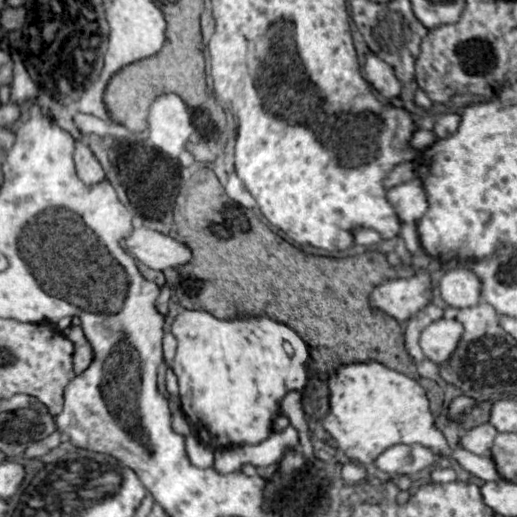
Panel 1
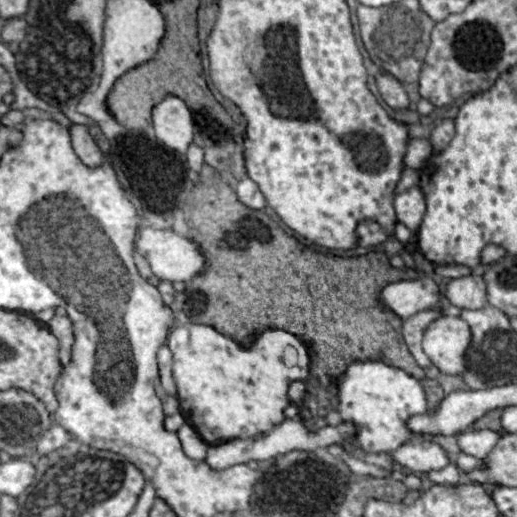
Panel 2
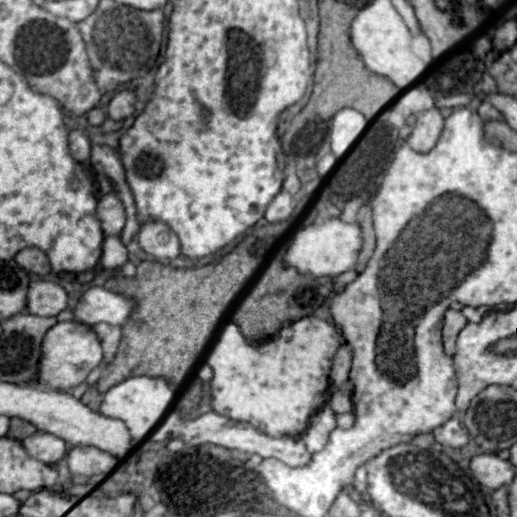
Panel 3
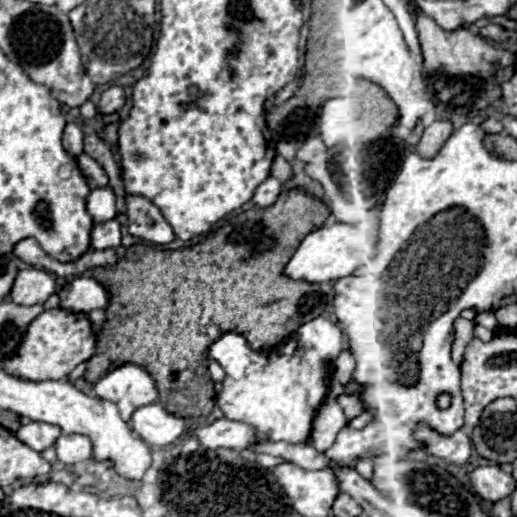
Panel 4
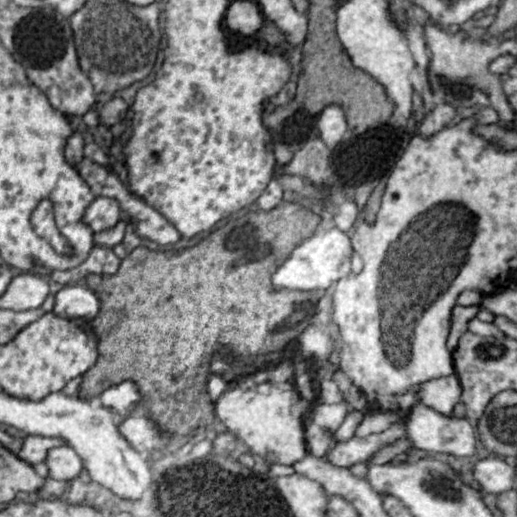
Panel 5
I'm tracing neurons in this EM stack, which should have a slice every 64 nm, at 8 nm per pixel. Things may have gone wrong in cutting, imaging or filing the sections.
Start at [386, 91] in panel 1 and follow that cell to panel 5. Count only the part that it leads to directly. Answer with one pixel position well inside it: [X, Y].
[114, 111]

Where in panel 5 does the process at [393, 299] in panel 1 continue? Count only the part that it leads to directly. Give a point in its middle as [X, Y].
[79, 302]

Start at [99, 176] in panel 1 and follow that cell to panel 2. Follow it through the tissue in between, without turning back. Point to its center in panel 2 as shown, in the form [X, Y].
[87, 150]

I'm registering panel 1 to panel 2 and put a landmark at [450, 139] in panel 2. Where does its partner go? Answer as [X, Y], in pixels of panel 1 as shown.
[454, 136]

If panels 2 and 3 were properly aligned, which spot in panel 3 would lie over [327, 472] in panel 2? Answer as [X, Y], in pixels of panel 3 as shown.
[180, 464]

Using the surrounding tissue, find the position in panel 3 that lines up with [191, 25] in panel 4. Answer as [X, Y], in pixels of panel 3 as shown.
[198, 38]

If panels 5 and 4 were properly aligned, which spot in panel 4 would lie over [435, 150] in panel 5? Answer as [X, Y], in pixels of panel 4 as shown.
[434, 161]

